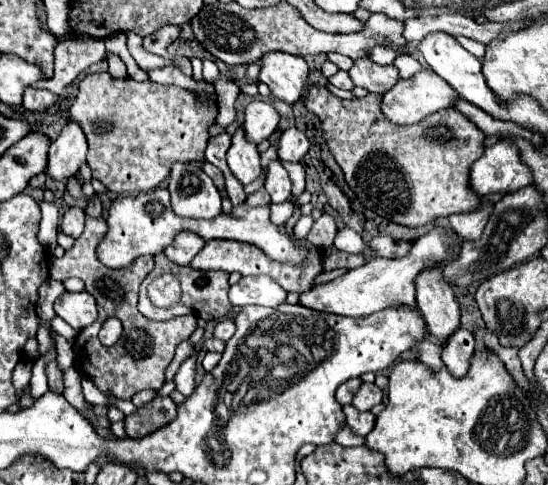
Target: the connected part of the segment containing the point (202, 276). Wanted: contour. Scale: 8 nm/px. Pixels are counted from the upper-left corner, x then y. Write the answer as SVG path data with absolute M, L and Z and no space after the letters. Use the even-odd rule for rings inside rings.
M158 253L154 257L156 261L156 267L154 271L144 279L142 287L140 287L140 301L138 301L138 311L148 317L148 319L154 319L154 321L168 321L168 319L174 319L178 315L186 315L186 313L192 313L196 317L202 317L204 321L212 321L212 319L222 319L230 313L232 309L232 303L228 299L228 291L230 291L230 283L228 283L228 273L222 273L222 271L196 271L192 267L182 267L182 265L176 265L174 261L170 261L166 255ZM164 273L174 273L180 283L182 283L182 299L180 303L176 303L174 307L168 307L168 309L160 309L160 307L154 307L152 301L148 299L148 293L146 293L146 287L148 283L158 277L158 275L164 275Z

